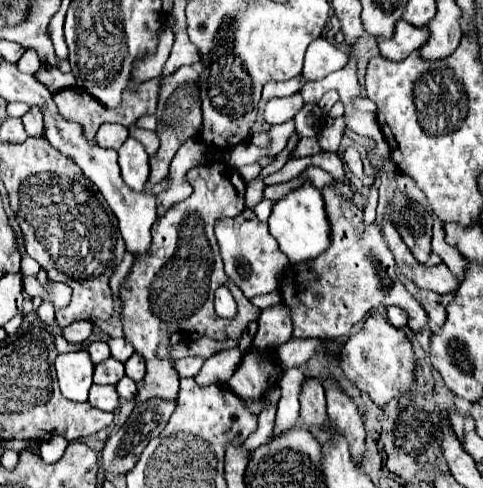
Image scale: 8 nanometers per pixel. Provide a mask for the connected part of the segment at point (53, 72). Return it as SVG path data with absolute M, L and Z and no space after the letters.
M42 63L42 67L38 69L38 79L52 91L52 93L58 93L62 89L74 87L76 85L76 79L72 73L60 73L58 69Z

